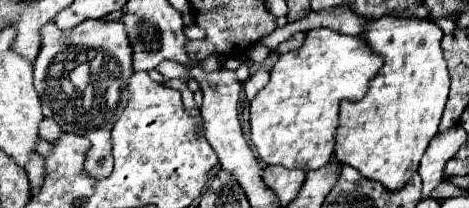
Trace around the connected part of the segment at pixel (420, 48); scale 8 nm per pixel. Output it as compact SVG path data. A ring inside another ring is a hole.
M383 16L367 24L367 30L361 36L387 60L369 82L363 100L341 102L335 158L341 164L359 170L363 178L375 180L395 192L411 180L413 172L417 172L421 156L441 122L449 92L449 72L439 46L443 32L431 20Z

